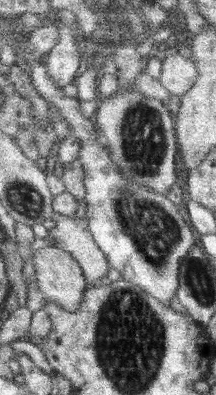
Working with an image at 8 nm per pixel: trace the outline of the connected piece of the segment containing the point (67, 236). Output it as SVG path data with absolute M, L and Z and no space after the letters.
M55 211L52 217L55 226L49 236L55 245L71 254L84 270L85 281L89 287L98 285L100 279L107 277L111 265L101 247L95 242L88 219L69 217Z

